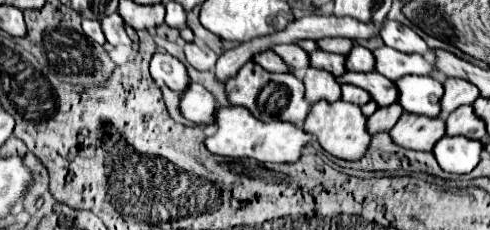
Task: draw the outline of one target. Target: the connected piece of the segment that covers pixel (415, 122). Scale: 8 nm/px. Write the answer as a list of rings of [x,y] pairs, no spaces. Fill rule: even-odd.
[[[403,113],[397,125],[391,129],[395,145],[417,151],[433,151],[433,145],[445,137],[445,121],[441,117],[421,117],[415,113]]]

